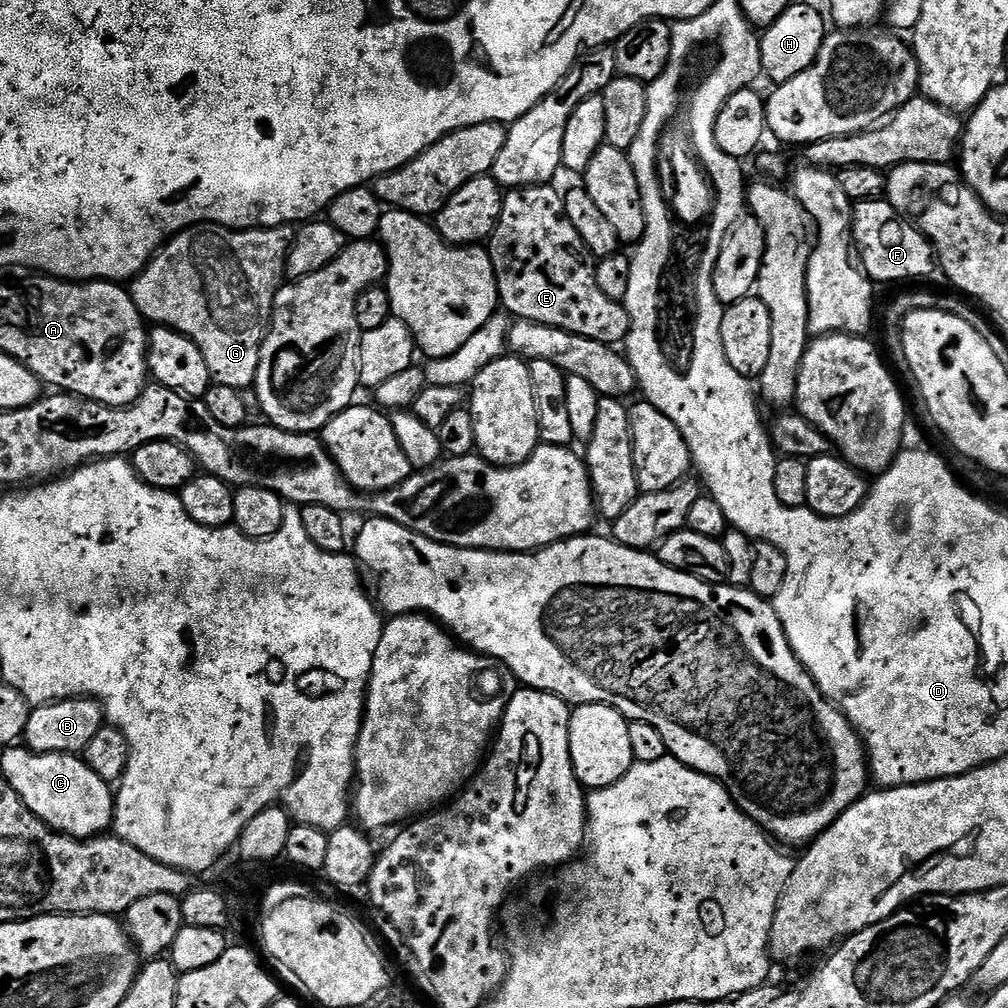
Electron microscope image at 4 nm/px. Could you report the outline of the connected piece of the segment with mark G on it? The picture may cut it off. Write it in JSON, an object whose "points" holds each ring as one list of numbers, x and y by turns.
{"points":[[193,224,190,228,183,228,175,236,165,240,163,246,156,251,152,261,149,262,137,276,133,276,130,281,130,291,134,306,143,314,145,321,156,326,173,328,186,338,190,338,202,350,202,358,206,358,206,366,210,370,213,381,222,386,230,386,241,390,248,390,255,385,258,374,258,362,260,361,260,347,264,345,264,340,268,336,268,330,272,323,272,307,276,301,276,296,286,280,286,269,288,267,288,255,290,246,296,237,296,228,291,224,274,226,273,228,224,228,221,224]]}

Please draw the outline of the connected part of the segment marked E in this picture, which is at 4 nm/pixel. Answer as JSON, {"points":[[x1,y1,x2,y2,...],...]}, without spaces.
{"points":[[531,184,528,188,511,189,505,195,500,220,488,237,486,247,494,266,500,304,505,313,517,320,538,322,582,338,594,338,594,342,620,346,627,341,630,330,628,312,621,301,611,300,602,294,596,277,597,259,590,254,586,242,582,242,578,230,574,230,573,223,566,216,563,195,559,191,556,193,552,186]]}

